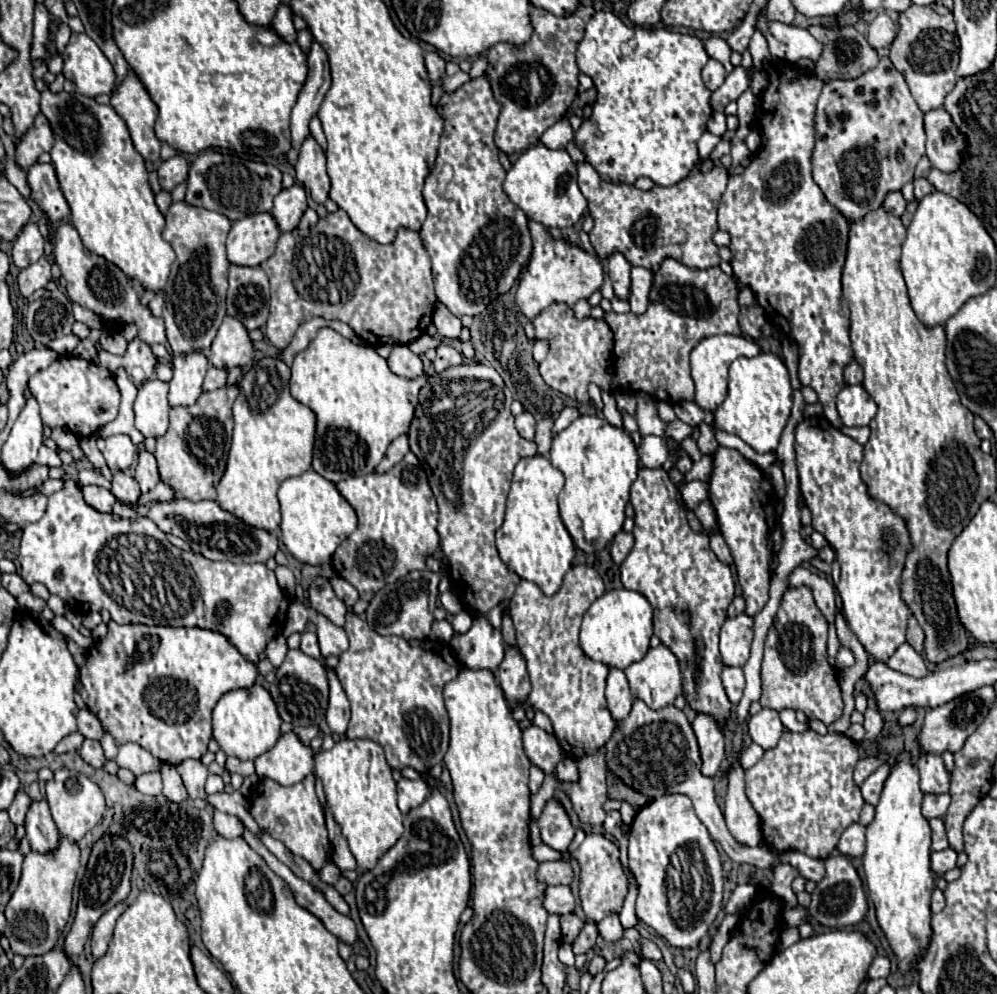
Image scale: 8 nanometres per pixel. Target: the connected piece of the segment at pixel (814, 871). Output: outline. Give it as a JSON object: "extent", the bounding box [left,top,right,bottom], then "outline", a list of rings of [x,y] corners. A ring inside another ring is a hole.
{"extent":[780,852,824,882],"outline":[[[784,852],[780,856],[780,862],[792,864],[802,878],[812,882],[818,882],[824,876],[824,862],[818,858],[808,858],[806,854],[800,854],[800,852]]]}

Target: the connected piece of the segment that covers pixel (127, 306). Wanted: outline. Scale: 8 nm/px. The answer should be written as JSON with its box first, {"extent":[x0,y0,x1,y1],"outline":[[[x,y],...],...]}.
{"extent":[54,224,166,346],"outline":[[[60,224],[56,228],[54,236],[54,258],[62,270],[62,276],[66,278],[68,286],[68,298],[78,302],[80,306],[92,310],[94,314],[102,316],[104,320],[112,320],[110,330],[120,330],[120,326],[136,324],[138,326],[138,336],[142,342],[148,346],[152,344],[166,344],[166,332],[164,332],[164,320],[154,316],[148,306],[140,304],[140,298],[144,294],[144,286],[138,280],[130,280],[118,266],[108,264],[98,254],[92,254],[90,250],[84,248],[76,228],[72,224]]]}

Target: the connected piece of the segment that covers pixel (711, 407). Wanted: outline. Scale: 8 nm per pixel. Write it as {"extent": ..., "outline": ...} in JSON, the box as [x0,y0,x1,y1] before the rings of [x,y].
{"extent":[690,334,760,412],"outline":[[[722,334],[722,336],[708,336],[704,340],[698,342],[698,346],[690,352],[690,368],[692,368],[692,380],[696,386],[696,394],[694,394],[694,404],[700,406],[702,410],[714,412],[722,400],[726,398],[726,388],[728,388],[728,368],[730,364],[740,358],[752,358],[760,354],[760,346],[746,336],[730,336],[730,334]]]}

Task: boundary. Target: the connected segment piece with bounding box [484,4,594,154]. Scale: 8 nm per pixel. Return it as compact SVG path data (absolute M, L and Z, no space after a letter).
M578 6L568 18L556 18L544 8L532 8L534 36L528 44L516 48L512 44L496 44L486 52L486 76L500 104L494 142L506 154L520 154L540 142L544 130L554 126L578 94L576 48L584 36L584 28L594 14L592 6Z

